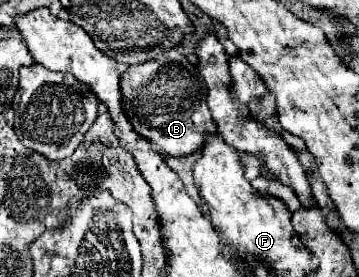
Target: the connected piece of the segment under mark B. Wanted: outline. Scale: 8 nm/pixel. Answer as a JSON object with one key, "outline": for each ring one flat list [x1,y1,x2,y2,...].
{"outline":[[177,49,163,51,157,59,129,67,123,73,123,103,137,133,171,157,199,151,207,135,217,131,209,107,205,107,205,81]]}

